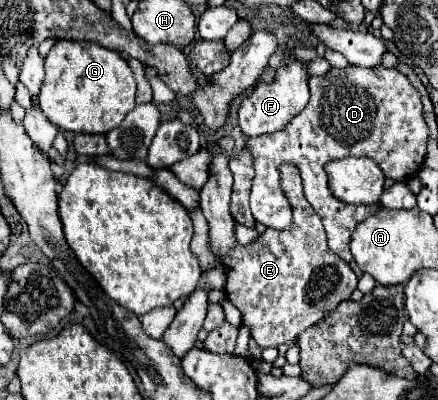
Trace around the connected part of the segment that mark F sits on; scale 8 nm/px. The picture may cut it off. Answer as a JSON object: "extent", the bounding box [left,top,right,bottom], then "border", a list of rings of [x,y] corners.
{"extent":[238,37,310,137],"border":[[[290,37],[284,43],[284,47],[282,47],[286,61],[276,69],[274,81],[270,85],[254,87],[252,93],[244,97],[244,101],[240,105],[240,111],[238,111],[238,123],[240,123],[240,127],[242,127],[242,131],[246,135],[256,137],[256,135],[278,131],[280,127],[284,127],[292,117],[296,117],[308,105],[308,99],[310,99],[310,91],[308,91],[308,81],[310,81],[308,63],[306,61],[298,61],[298,59],[294,59],[290,55],[292,51],[302,49],[302,47],[306,47],[302,41]]]}

